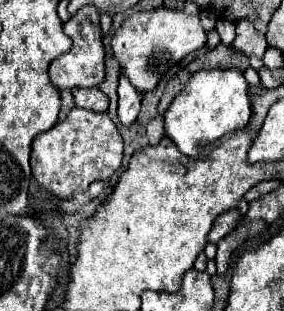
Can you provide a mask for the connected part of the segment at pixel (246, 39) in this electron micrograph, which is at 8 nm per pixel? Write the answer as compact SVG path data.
M239 20L237 22L237 36L233 40L233 48L245 52L247 56L257 56L263 58L267 50L267 40L263 34L259 34L249 20Z

